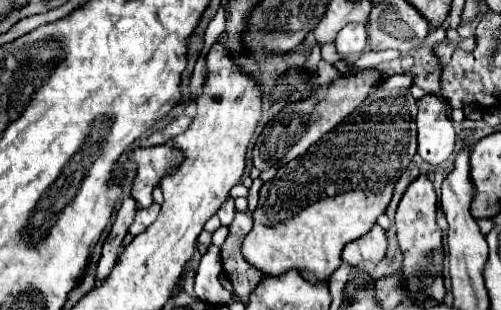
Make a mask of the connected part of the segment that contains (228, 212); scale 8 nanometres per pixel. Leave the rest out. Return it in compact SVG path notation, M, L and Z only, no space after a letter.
M231 198L219 208L217 216L221 218L221 224L223 224L223 226L229 226L229 224L231 224L231 220L233 220L233 216L235 216L235 204L233 204Z

